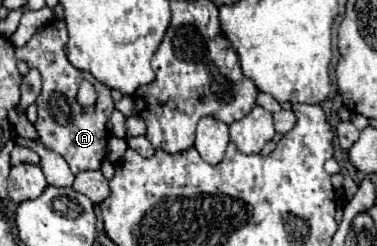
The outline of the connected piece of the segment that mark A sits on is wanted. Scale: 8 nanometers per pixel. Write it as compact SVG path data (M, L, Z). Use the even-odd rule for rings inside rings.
M54 19L42 31L38 31L24 47L16 49L16 57L26 61L28 67L34 67L42 75L42 93L36 99L38 105L38 119L34 123L36 131L40 133L40 141L60 153L66 163L70 165L72 173L80 173L86 169L100 169L106 157L106 143L108 143L108 121L114 113L114 101L110 89L96 81L90 73L76 69L66 57L66 41L68 31L64 19ZM82 81L90 81L98 93L98 99L90 107L82 107L76 99L78 87Z

